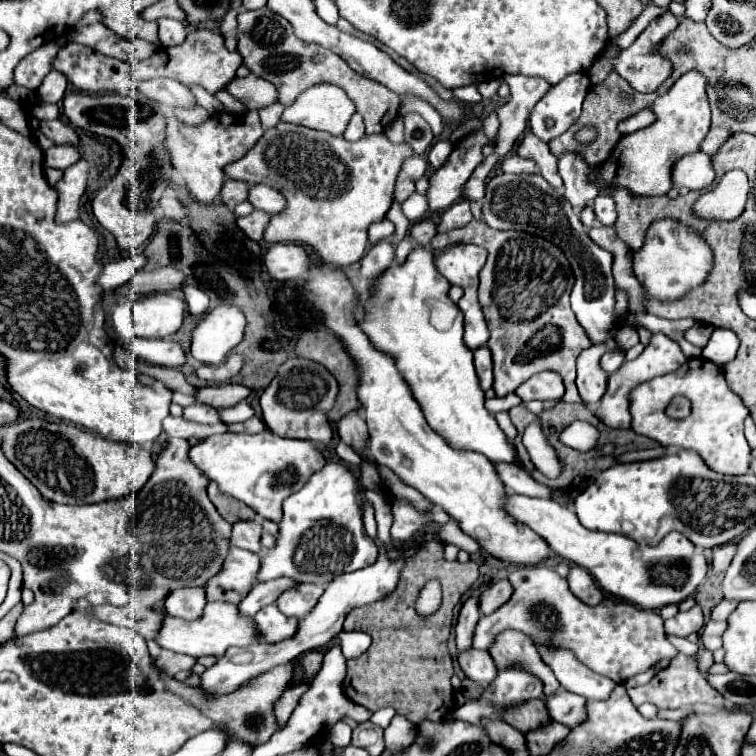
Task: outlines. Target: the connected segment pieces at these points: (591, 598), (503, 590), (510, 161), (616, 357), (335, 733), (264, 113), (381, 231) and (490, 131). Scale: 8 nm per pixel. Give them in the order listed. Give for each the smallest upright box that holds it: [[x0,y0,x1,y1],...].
[[568,565,604,605],[480,579,512,615],[500,155,536,173],[600,349,624,373],[330,721,352,747],[258,101,284,127],[368,219,394,243],[484,113,498,145]]

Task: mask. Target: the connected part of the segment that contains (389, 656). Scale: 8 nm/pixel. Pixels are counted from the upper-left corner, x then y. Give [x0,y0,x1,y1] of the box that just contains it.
[344,549,478,723]

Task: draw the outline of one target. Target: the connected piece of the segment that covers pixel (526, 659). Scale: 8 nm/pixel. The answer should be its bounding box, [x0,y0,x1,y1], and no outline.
[488,631,560,695]

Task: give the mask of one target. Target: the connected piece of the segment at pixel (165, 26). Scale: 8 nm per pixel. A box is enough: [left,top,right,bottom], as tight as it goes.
[158,19,188,47]

